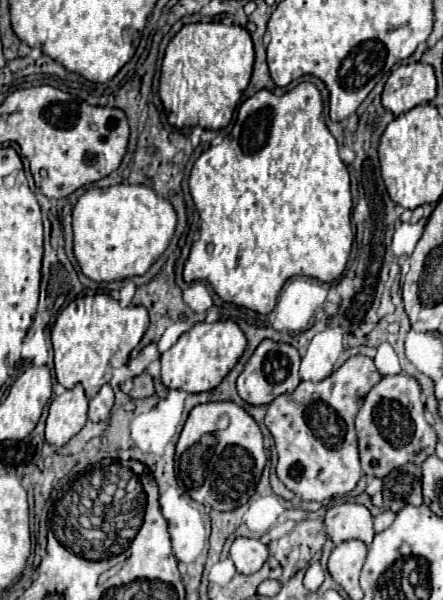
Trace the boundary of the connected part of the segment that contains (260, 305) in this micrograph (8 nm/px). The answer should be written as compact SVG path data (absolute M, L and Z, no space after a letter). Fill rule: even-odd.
M301 82L297 84L293 90L285 92L283 96L275 96L267 90L261 90L257 94L253 94L251 98L247 98L237 114L237 120L233 124L233 130L229 134L229 138L225 138L221 144L213 144L209 150L205 150L197 162L193 164L191 176L189 176L189 190L195 202L195 208L199 212L199 240L191 246L189 258L183 266L183 280L185 282L195 282L195 280L205 280L211 284L211 288L215 290L215 294L231 304L237 306L245 306L249 310L255 310L259 314L269 314L277 302L279 290L283 288L283 284L299 274L299 276L309 276L309 278L317 278L321 282L337 282L343 276L343 270L347 266L349 255L355 235L351 228L351 188L350 176L347 172L347 166L341 162L339 152L337 152L337 142L333 138L333 134L327 130L325 122L321 120L321 112L323 112L323 100L319 90L311 84L311 82Z

